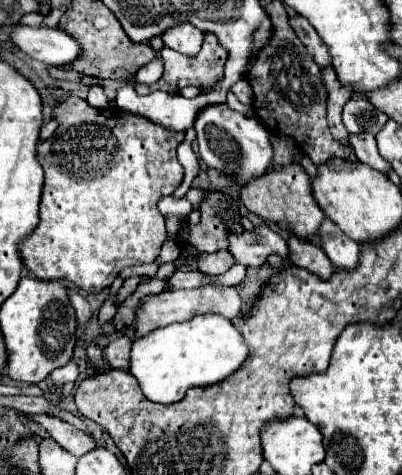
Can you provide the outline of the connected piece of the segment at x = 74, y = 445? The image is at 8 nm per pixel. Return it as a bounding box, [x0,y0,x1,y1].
[21,412,95,457]

